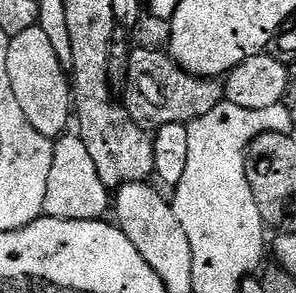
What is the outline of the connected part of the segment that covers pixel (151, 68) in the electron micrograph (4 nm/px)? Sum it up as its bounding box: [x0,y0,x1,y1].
[121,46,225,130]

